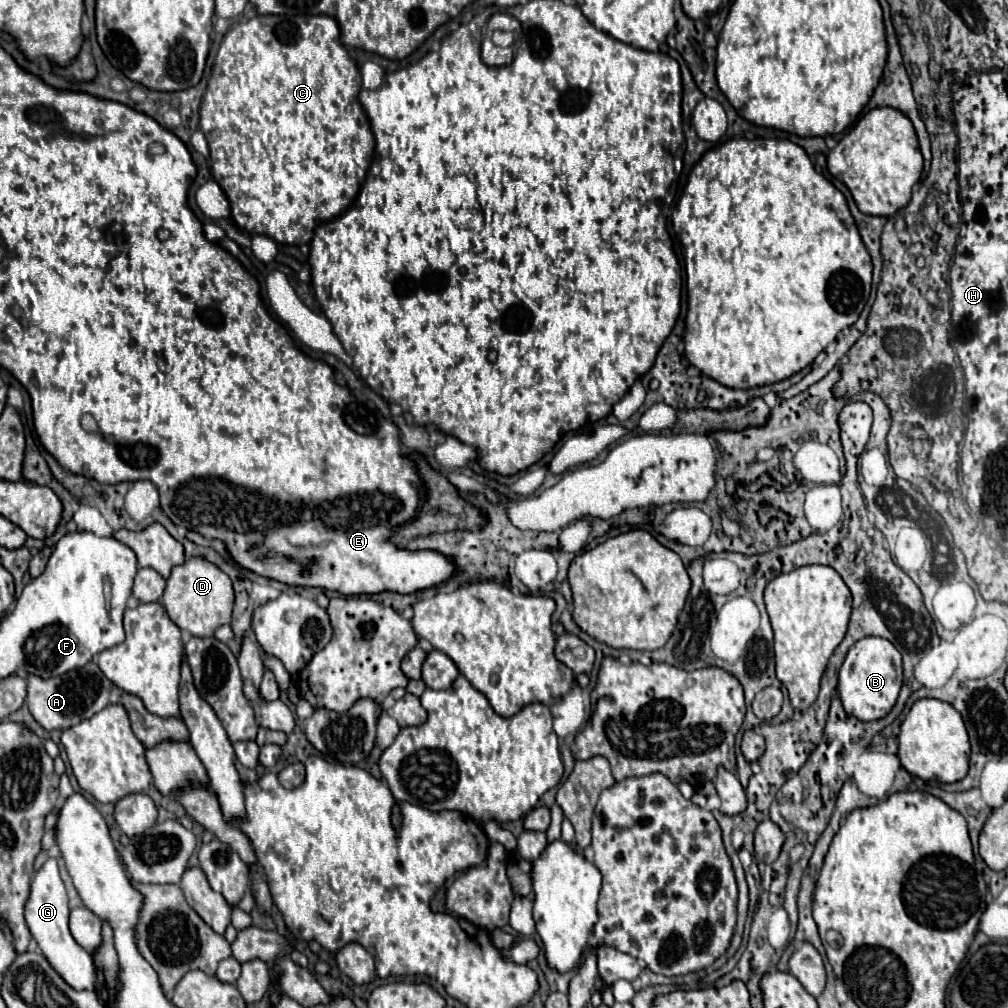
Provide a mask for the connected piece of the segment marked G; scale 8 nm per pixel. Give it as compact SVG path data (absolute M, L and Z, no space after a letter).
M50 858L42 864L42 868L34 874L32 884L30 884L30 896L24 906L24 918L30 928L32 938L38 942L42 954L50 962L50 966L74 988L74 990L94 990L96 984L96 968L92 956L76 944L76 940L70 936L68 928L68 896L64 882L60 878L58 862L56 858Z

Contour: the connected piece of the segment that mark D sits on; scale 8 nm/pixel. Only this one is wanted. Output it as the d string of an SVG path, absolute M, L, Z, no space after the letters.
M190 558L172 570L170 578L166 580L162 604L180 630L196 638L210 638L214 636L216 628L230 624L234 606L232 580L218 566L206 562L204 558Z

